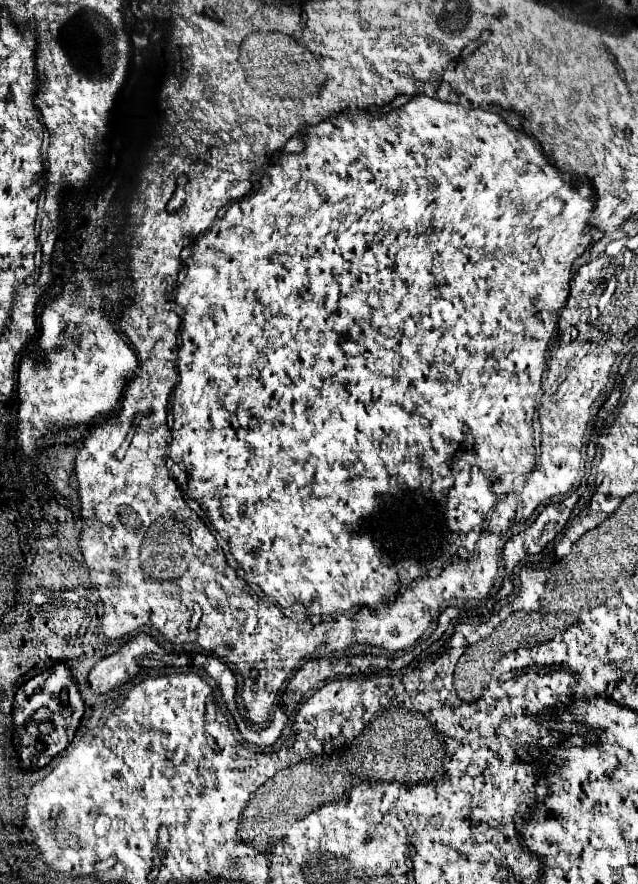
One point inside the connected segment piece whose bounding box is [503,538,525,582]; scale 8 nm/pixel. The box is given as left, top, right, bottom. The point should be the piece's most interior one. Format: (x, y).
(512, 553)

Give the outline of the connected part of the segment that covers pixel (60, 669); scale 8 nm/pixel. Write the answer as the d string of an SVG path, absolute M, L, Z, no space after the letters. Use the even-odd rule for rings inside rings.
M57 662L51 668L51 674L37 674L27 684L23 684L17 690L13 704L15 744L19 746L21 766L27 770L35 770L49 764L49 760L61 750L65 750L67 744L73 740L83 712L83 694L79 692L79 686L67 662Z

